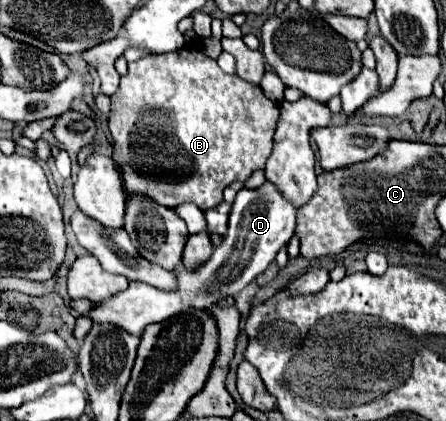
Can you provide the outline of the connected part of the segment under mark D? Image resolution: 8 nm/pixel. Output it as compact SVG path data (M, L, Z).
M265 181L257 189L243 187L233 201L227 237L221 241L219 247L213 249L213 255L197 269L175 269L175 291L163 291L147 283L131 281L131 285L125 291L117 293L117 297L93 307L93 311L89 311L89 317L95 323L117 323L121 329L141 335L147 325L167 321L177 313L189 309L209 311L221 299L229 299L243 291L259 273L269 267L277 251L285 247L293 237L297 227L297 211L299 207L285 199L283 193L271 181Z

